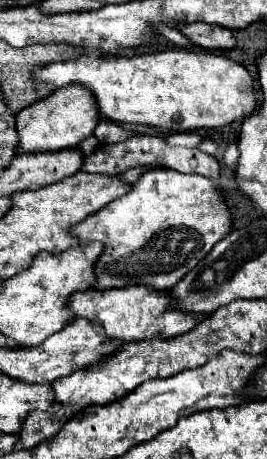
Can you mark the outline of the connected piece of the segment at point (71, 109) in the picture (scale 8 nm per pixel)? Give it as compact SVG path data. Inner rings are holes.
M64 86L56 88L50 96L26 106L16 114L16 128L20 136L18 154L24 152L56 152L62 148L76 148L84 138L94 134L96 124L100 122L96 98L86 86Z

